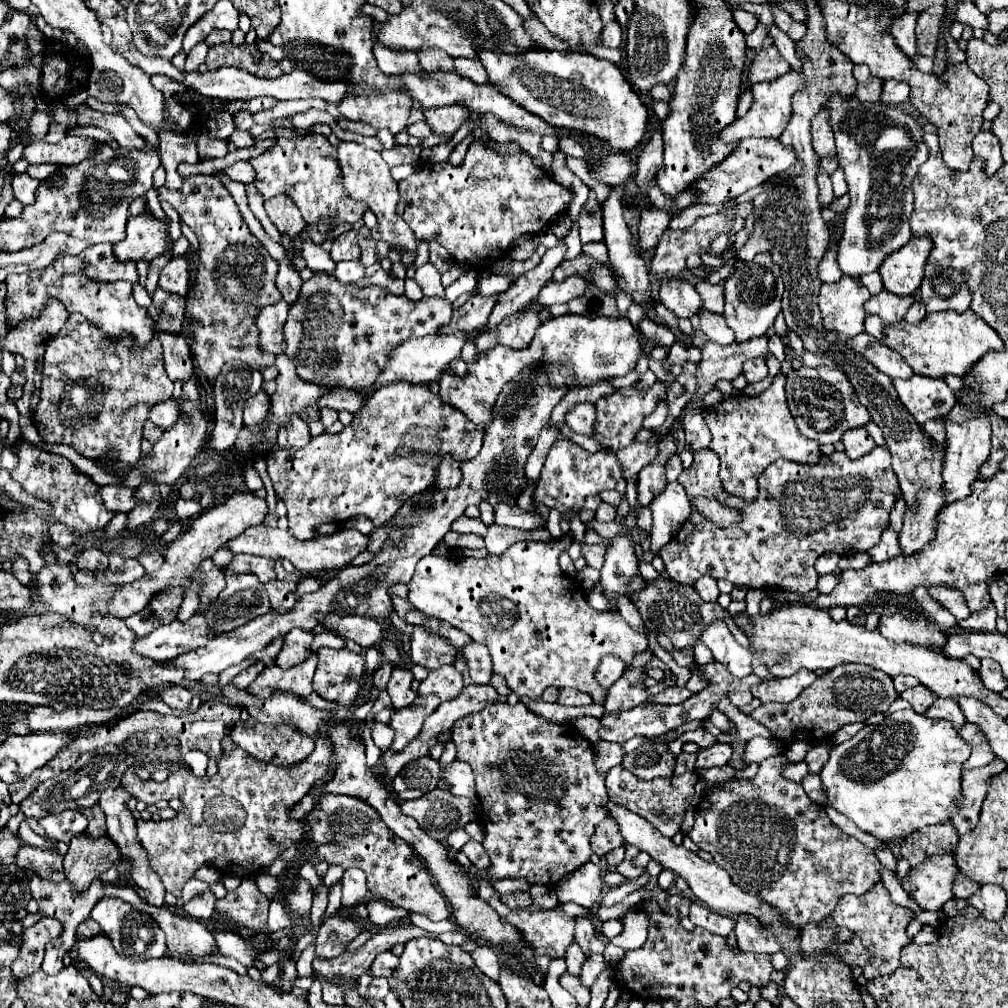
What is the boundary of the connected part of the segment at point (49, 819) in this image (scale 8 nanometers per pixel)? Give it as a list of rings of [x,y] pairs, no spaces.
[[[69,809],[59,815],[41,817],[39,825],[45,829],[47,837],[69,843],[73,837],[81,835],[81,831],[87,829],[87,819],[81,813],[77,813],[75,809]]]

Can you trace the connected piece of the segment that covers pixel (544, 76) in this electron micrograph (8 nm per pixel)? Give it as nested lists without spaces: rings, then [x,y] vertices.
[[[547,49],[521,53],[519,57],[485,51],[479,59],[495,89],[499,87],[501,93],[507,93],[515,103],[531,109],[537,117],[551,121],[551,125],[593,135],[623,153],[637,149],[647,133],[647,107],[621,75],[619,67],[607,59],[597,59],[579,51],[557,53]]]

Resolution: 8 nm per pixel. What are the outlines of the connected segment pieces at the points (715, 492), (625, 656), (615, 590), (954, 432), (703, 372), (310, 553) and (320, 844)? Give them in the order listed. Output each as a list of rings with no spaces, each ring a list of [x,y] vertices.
[[[701,449],[693,455],[693,465],[679,475],[679,483],[685,483],[689,501],[695,497],[721,499],[719,493],[719,458],[711,449]]]
[[[561,537],[561,539],[551,539],[551,541],[521,541],[521,543],[515,543],[511,549],[507,549],[503,555],[499,557],[485,557],[485,559],[473,559],[473,557],[437,557],[437,555],[427,555],[423,557],[419,563],[417,563],[417,569],[413,573],[413,579],[409,583],[409,601],[419,609],[423,611],[425,615],[429,617],[437,617],[437,619],[443,619],[443,621],[449,621],[453,627],[465,631],[473,641],[477,643],[483,643],[489,653],[491,653],[491,659],[493,659],[493,671],[503,675],[505,681],[507,681],[507,687],[517,695],[517,697],[527,697],[527,699],[533,699],[533,701],[539,701],[541,699],[541,693],[545,691],[545,687],[549,685],[555,685],[559,689],[563,687],[573,687],[573,689],[583,689],[583,693],[589,693],[591,699],[595,703],[605,703],[607,699],[607,691],[601,687],[601,683],[597,681],[595,673],[597,673],[597,667],[601,663],[603,657],[607,655],[613,655],[613,657],[619,657],[625,667],[631,667],[631,663],[635,661],[635,657],[643,651],[649,649],[649,643],[647,643],[647,635],[643,633],[637,633],[627,621],[623,621],[623,617],[617,615],[617,611],[613,613],[607,613],[607,611],[597,611],[593,609],[587,599],[585,599],[585,593],[583,593],[583,587],[569,575],[565,575],[559,567],[559,555],[563,551],[567,551],[571,547],[573,539],[571,537]]]
[[[627,537],[611,539],[611,547],[607,549],[605,563],[601,567],[601,587],[609,601],[615,603],[615,595],[625,595],[627,581],[639,573],[635,543]]]
[[[983,417],[965,423],[947,421],[947,453],[943,461],[943,487],[949,491],[947,503],[963,499],[971,493],[973,481],[977,479],[979,463],[987,461],[989,449],[991,449],[991,425],[987,425]]]
[[[753,337],[751,341],[743,343],[731,343],[731,345],[715,345],[713,341],[705,343],[703,359],[699,363],[699,391],[697,395],[687,403],[687,407],[699,407],[703,409],[701,395],[709,391],[709,387],[715,385],[719,379],[735,379],[741,373],[741,365],[747,359],[767,359],[773,353],[769,351],[769,337]]]
[[[257,525],[257,527],[245,529],[245,533],[241,533],[235,539],[231,539],[227,545],[235,553],[263,555],[263,557],[269,557],[269,559],[281,559],[281,557],[285,557],[285,559],[289,559],[295,565],[297,571],[301,571],[305,575],[323,575],[323,573],[339,571],[341,567],[349,565],[361,551],[365,551],[367,537],[361,535],[355,529],[339,529],[339,531],[329,533],[329,535],[315,535],[313,539],[301,541],[301,539],[293,537],[287,529]]]
[[[329,793],[321,797],[321,803],[307,815],[307,821],[311,821],[309,849],[329,865],[341,865],[345,869],[361,867],[367,875],[367,889],[377,895],[375,899],[403,907],[411,913],[427,915],[431,921],[451,917],[447,897],[435,889],[433,877],[423,859],[415,855],[407,843],[395,837],[383,821],[379,821],[379,813],[375,813],[371,805],[355,797]]]

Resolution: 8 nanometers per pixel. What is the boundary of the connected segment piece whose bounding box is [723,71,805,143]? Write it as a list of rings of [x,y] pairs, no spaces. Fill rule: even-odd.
[[[801,71],[785,73],[783,77],[769,83],[755,83],[751,87],[753,105],[745,117],[735,119],[727,129],[723,129],[723,141],[741,141],[745,137],[779,137],[789,125],[793,115],[793,95],[805,89],[805,75]]]

